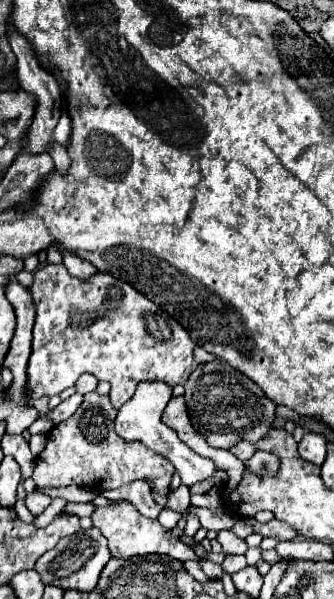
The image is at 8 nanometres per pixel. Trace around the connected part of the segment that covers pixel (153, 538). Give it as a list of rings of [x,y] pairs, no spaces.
[[[119,501],[119,505],[115,507],[97,507],[93,511],[93,525],[101,529],[101,533],[107,537],[109,541],[109,549],[111,549],[111,555],[113,557],[123,557],[123,559],[129,559],[133,555],[149,555],[149,553],[165,553],[169,557],[175,557],[179,561],[197,561],[201,565],[201,569],[205,571],[205,575],[209,579],[219,579],[219,575],[223,573],[221,565],[215,565],[207,559],[201,559],[197,557],[197,553],[185,545],[179,537],[171,537],[167,535],[167,529],[159,525],[157,519],[147,519],[143,517],[129,501]]]

